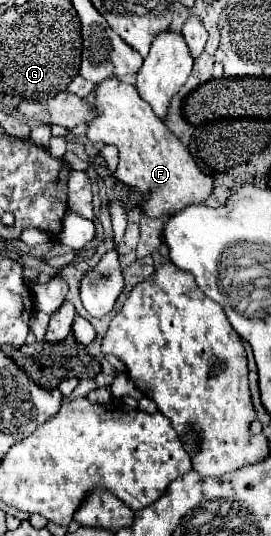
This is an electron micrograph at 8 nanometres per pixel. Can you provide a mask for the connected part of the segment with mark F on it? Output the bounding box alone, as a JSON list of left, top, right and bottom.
[86,77,212,217]

